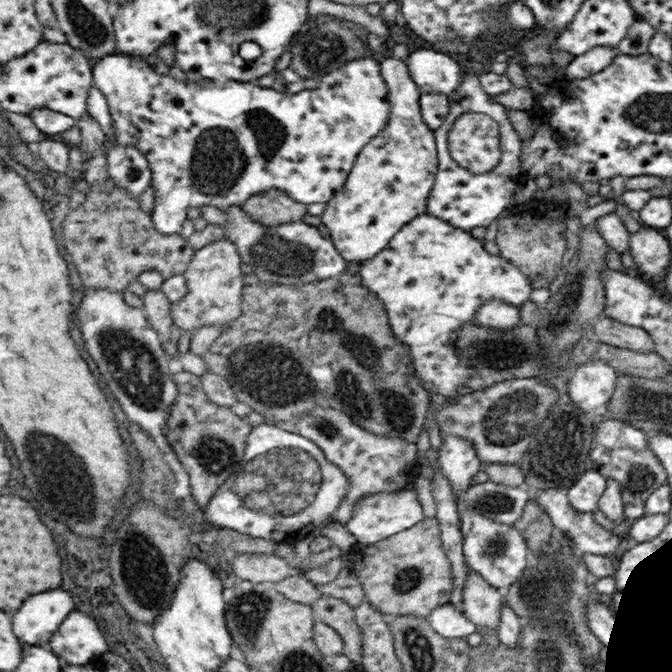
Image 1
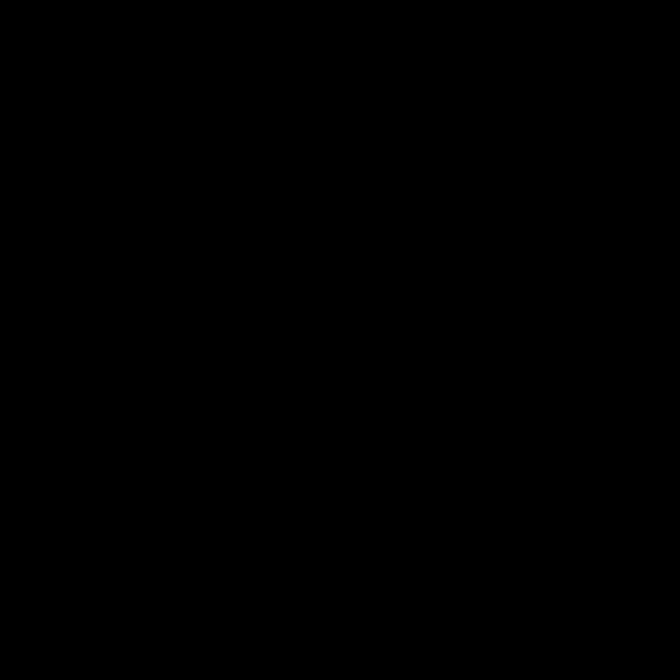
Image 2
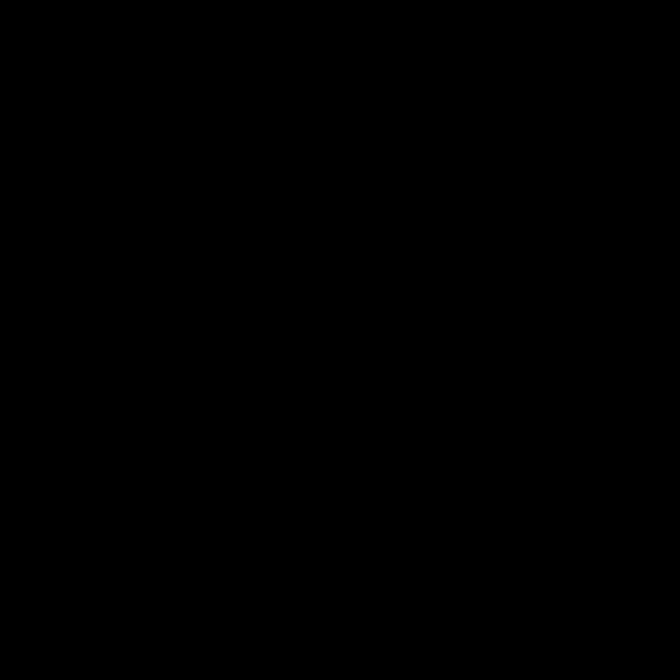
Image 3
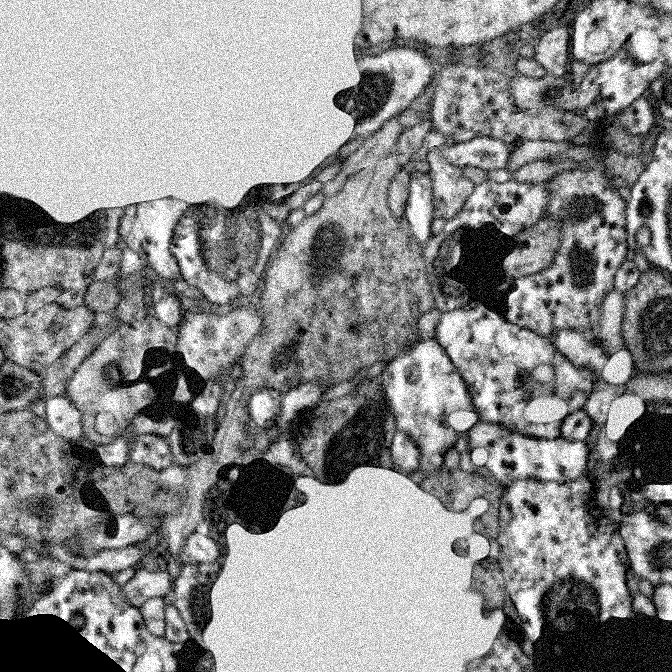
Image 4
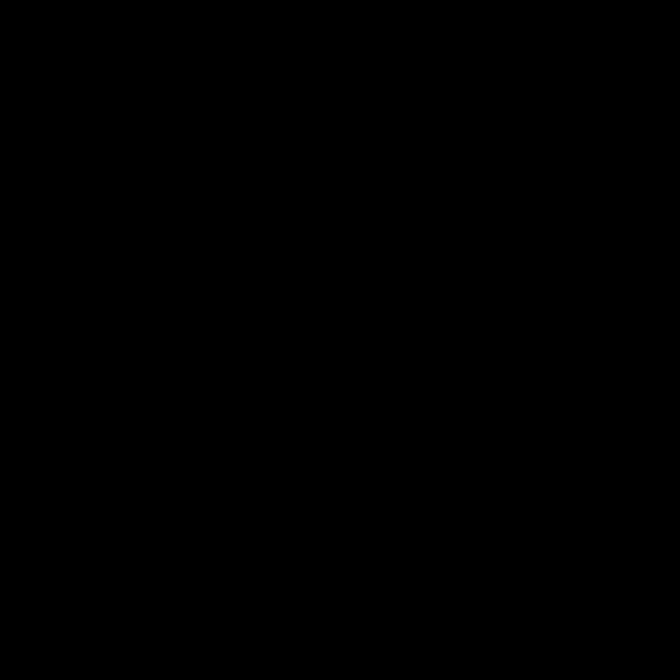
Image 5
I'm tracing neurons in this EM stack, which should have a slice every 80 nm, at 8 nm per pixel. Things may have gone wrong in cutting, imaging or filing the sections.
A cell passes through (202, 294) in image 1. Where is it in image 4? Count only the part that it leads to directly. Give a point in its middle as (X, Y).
(451, 187)

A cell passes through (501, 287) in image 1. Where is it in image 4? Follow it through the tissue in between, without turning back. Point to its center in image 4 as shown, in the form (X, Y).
(426, 395)

